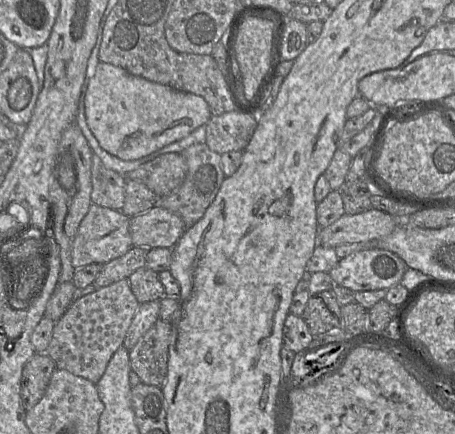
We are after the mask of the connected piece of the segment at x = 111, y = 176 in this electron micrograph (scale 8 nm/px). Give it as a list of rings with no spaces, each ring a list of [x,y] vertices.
[[[93,153],[91,166],[91,202],[93,204],[121,210],[124,205],[126,178],[105,167],[101,159]]]

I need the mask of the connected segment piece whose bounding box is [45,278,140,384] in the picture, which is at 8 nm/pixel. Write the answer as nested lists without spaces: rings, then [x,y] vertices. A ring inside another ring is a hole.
[[[128,278],[75,299],[53,326],[46,354],[58,369],[96,383],[102,377],[114,352],[123,340],[140,303],[131,291]]]

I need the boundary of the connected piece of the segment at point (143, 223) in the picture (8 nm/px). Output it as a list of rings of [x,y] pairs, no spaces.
[[[154,205],[148,211],[130,217],[133,246],[144,248],[171,248],[185,231],[181,217],[172,211]]]

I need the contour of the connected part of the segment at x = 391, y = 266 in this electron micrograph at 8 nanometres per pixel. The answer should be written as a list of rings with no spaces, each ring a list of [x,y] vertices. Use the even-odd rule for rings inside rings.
[[[373,248],[340,259],[328,273],[335,284],[357,292],[389,289],[401,282],[408,268],[397,254]]]

